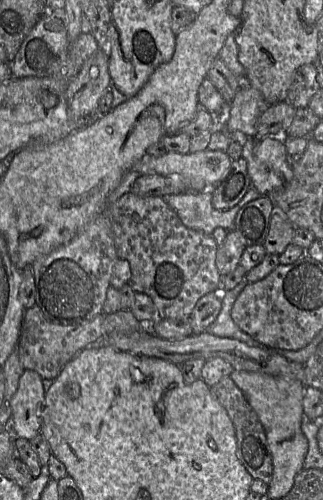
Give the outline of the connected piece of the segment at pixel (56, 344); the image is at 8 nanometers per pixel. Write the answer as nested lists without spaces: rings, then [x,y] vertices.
[[[37,305],[26,309],[17,345],[23,368],[37,372],[43,379],[54,380],[79,352],[95,344],[103,343],[106,338],[103,329],[104,317],[104,314],[100,314],[79,324],[61,325],[47,320]]]

